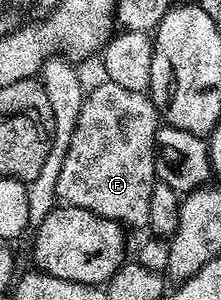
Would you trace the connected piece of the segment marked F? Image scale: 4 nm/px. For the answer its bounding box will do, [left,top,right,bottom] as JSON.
[56,79,162,227]

